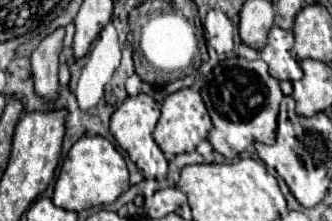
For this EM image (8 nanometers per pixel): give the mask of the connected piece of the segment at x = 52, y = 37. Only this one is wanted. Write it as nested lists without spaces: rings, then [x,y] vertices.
[[[56,28],[52,34],[48,34],[46,38],[40,40],[40,44],[36,46],[36,50],[32,52],[32,74],[34,74],[34,88],[36,88],[36,94],[52,100],[56,90],[58,90],[58,54],[62,50],[62,40],[64,40],[64,28]]]

